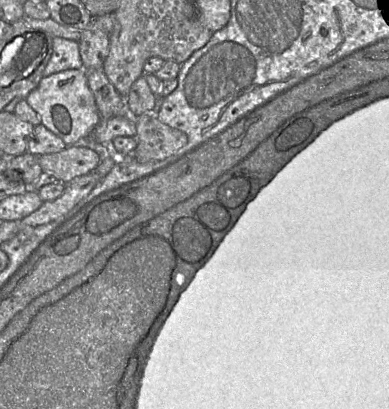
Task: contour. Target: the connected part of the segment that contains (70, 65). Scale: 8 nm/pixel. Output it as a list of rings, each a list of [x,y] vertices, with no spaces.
[[[53,37],[52,54],[43,71],[43,77],[67,69],[84,69],[79,52],[79,42]]]

